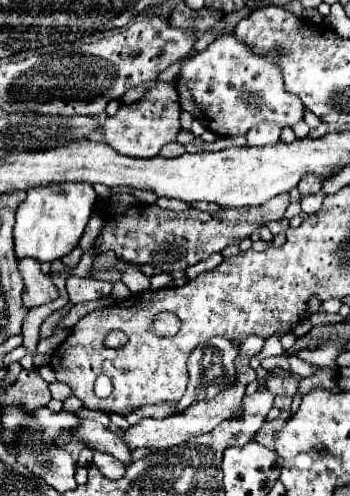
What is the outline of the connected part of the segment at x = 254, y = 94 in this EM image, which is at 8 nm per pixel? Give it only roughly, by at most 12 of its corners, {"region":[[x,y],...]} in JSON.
{"region":[[233,33],[183,63],[181,109],[221,137],[303,119]]}

